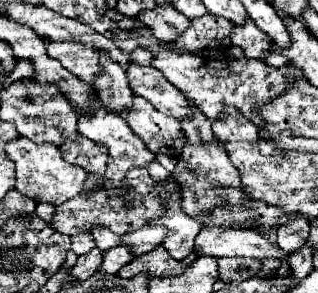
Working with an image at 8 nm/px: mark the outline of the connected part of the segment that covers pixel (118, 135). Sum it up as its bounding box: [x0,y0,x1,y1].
[78,97,154,189]

